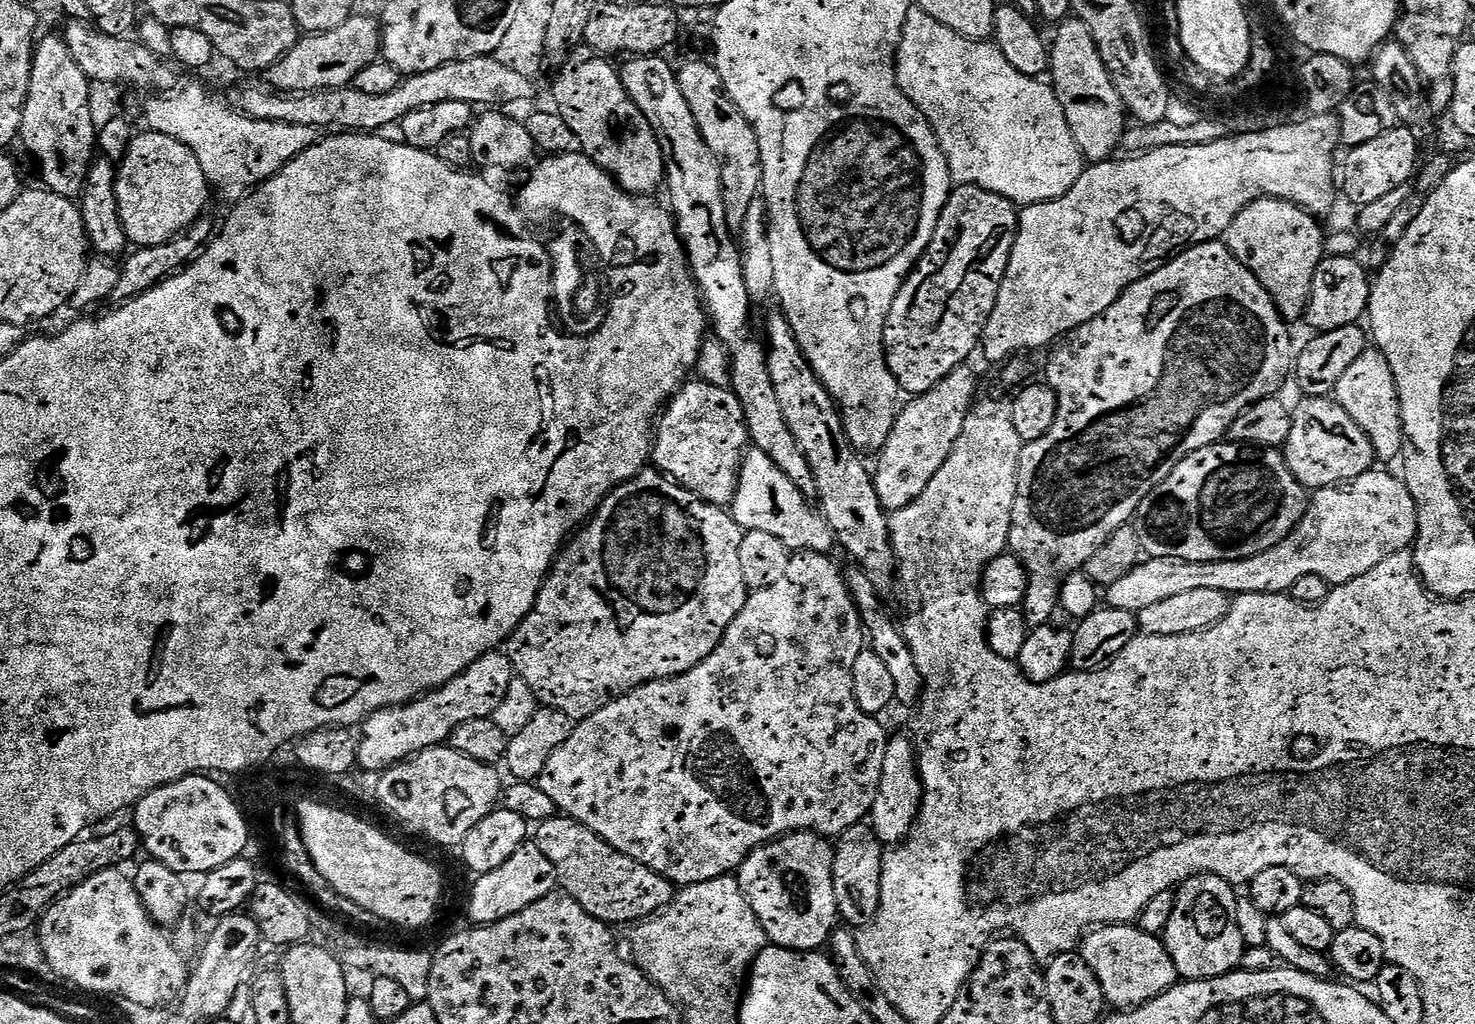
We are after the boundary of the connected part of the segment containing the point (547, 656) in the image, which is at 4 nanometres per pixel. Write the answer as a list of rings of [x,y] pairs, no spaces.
[[[659,470],[639,472],[625,484],[613,488],[591,519],[561,547],[548,575],[544,577],[544,585],[536,595],[534,606],[506,641],[506,654],[512,663],[513,673],[520,676],[522,682],[530,686],[530,690],[534,690],[537,705],[562,710],[562,714],[566,714],[573,722],[579,722],[605,708],[610,701],[634,691],[638,686],[650,683],[651,680],[669,680],[671,676],[681,676],[686,674],[686,670],[694,670],[694,666],[698,666],[698,662],[706,659],[716,649],[718,642],[722,642],[730,622],[734,622],[748,600],[750,590],[742,578],[738,554],[738,550],[742,550],[744,533],[744,529],[732,517],[731,511],[707,504],[675,480],[669,480]]]

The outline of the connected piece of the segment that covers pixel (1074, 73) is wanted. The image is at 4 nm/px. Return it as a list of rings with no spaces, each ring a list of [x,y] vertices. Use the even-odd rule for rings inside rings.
[[[1069,18],[1055,32],[1056,37],[1050,40],[1050,83],[1056,89],[1058,102],[1062,102],[1070,134],[1074,134],[1074,142],[1085,161],[1109,159],[1115,153],[1112,151],[1121,147],[1124,138],[1124,103],[1120,101],[1118,90],[1102,62],[1102,54],[1098,54],[1098,46],[1088,27],[1079,18]]]

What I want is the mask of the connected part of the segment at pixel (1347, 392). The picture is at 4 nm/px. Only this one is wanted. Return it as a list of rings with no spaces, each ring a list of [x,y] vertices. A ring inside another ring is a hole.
[[[1370,346],[1342,374],[1334,393],[1337,404],[1358,422],[1358,426],[1370,438],[1377,461],[1401,459],[1406,448],[1404,423],[1400,409],[1400,395],[1396,389],[1396,375],[1390,370],[1390,362],[1374,346]]]

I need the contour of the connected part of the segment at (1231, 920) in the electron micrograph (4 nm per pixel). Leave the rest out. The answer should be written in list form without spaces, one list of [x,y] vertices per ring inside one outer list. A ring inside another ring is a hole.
[[[1192,876],[1175,889],[1176,901],[1162,937],[1181,981],[1209,980],[1240,968],[1246,945],[1238,930],[1237,889],[1217,876]]]

